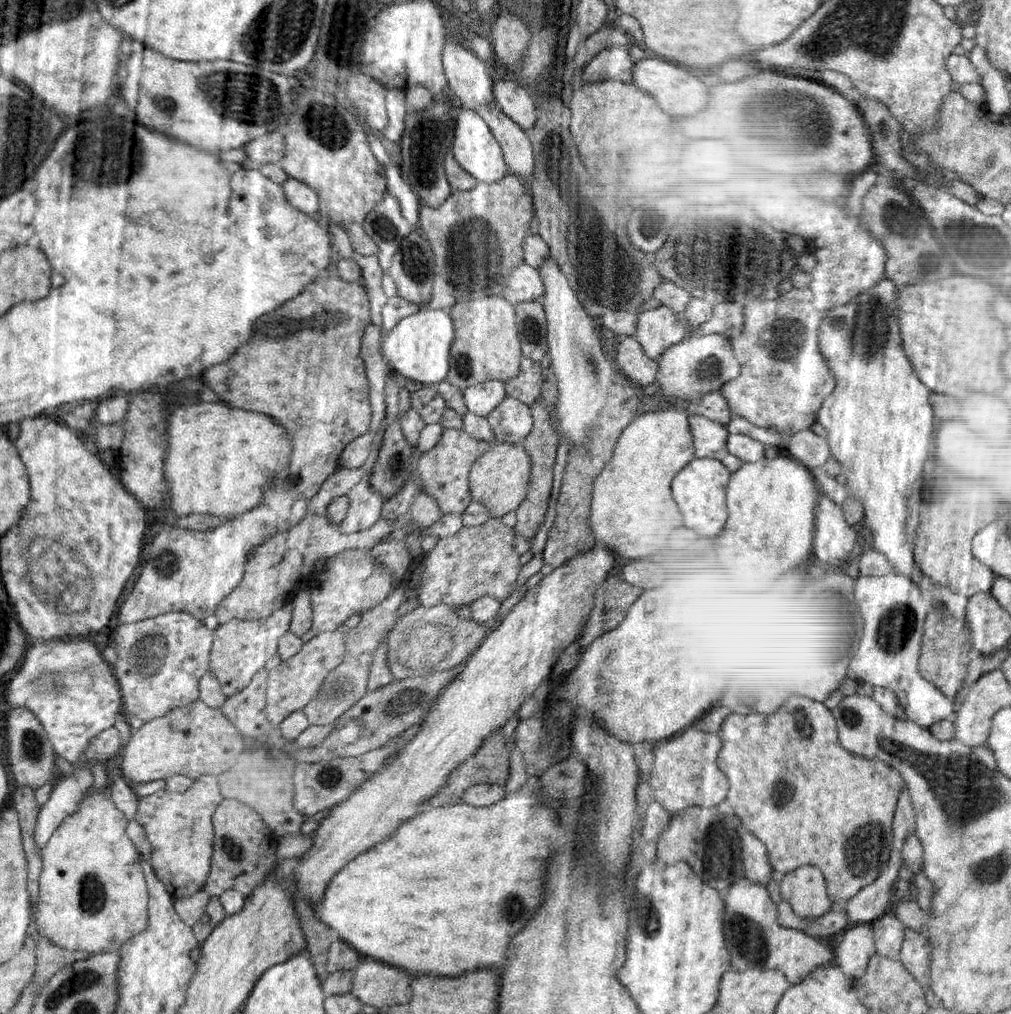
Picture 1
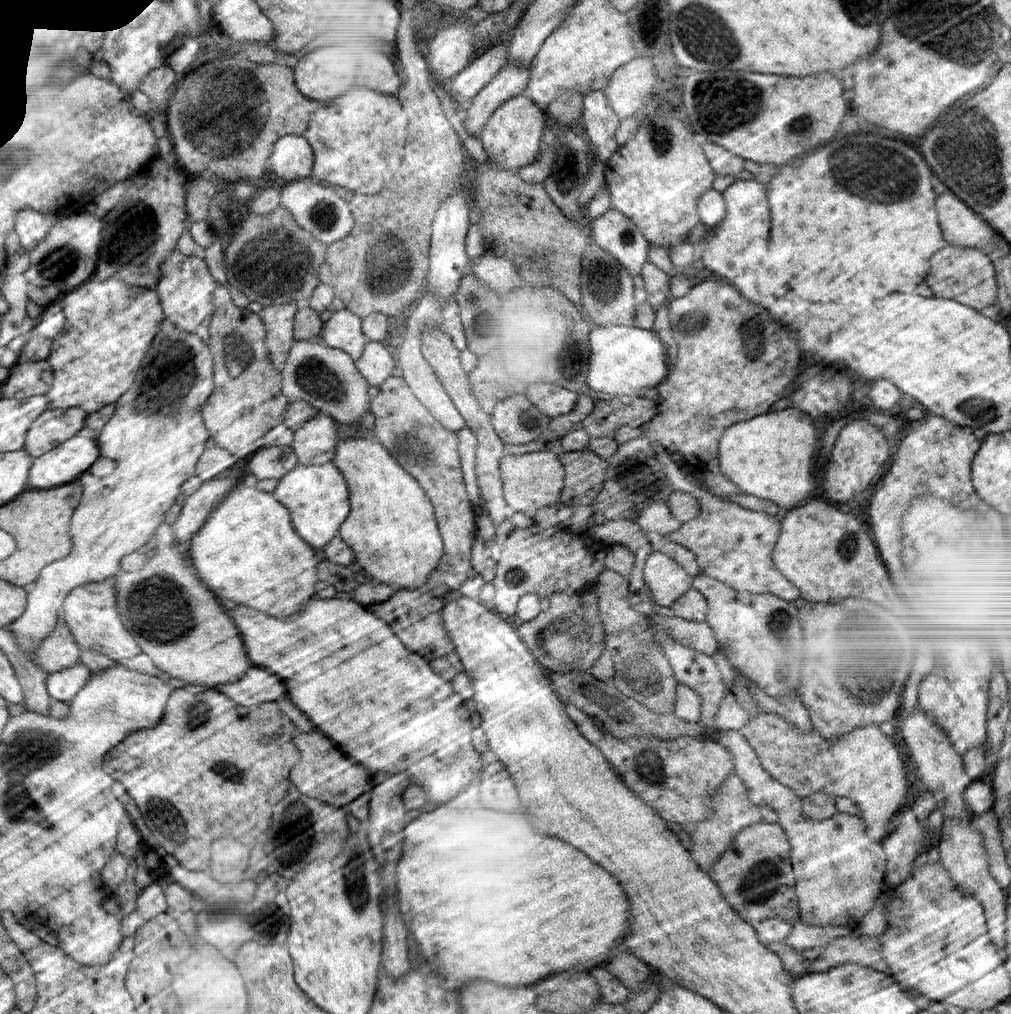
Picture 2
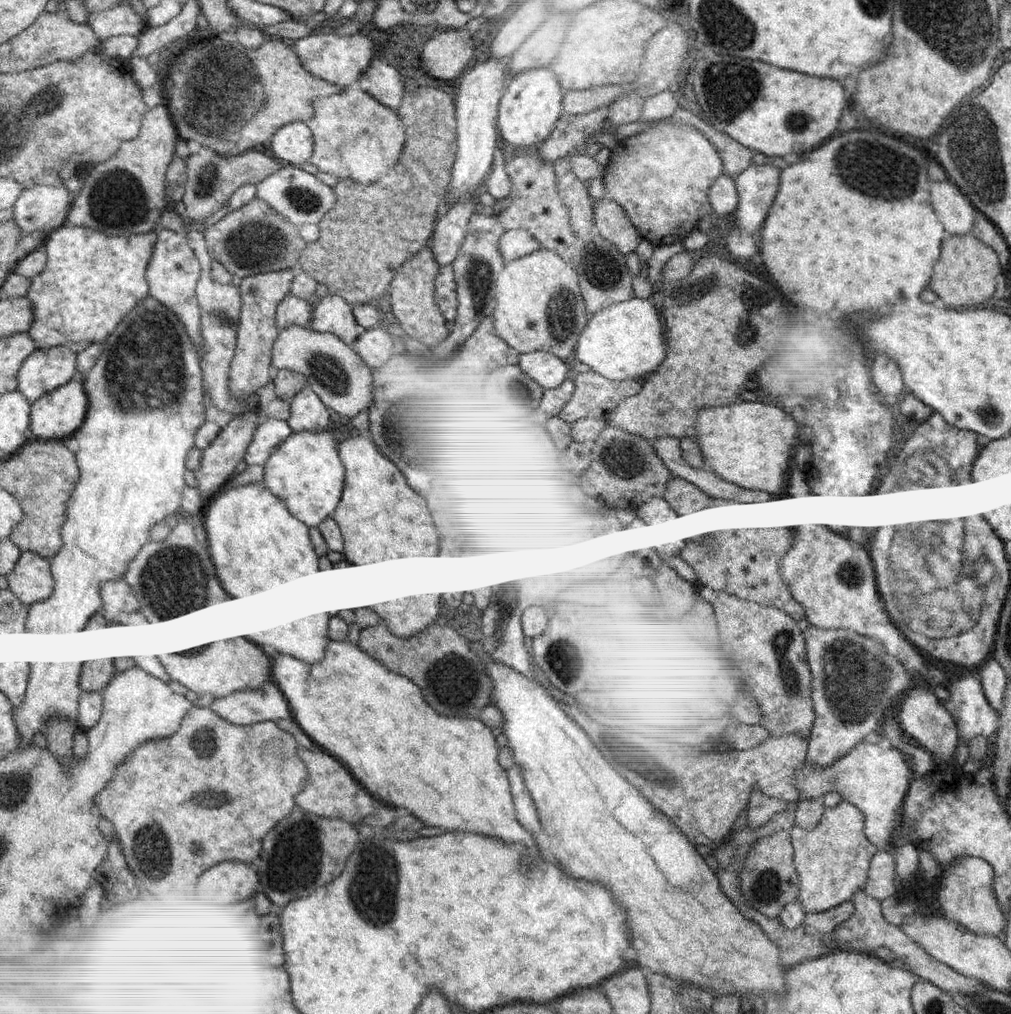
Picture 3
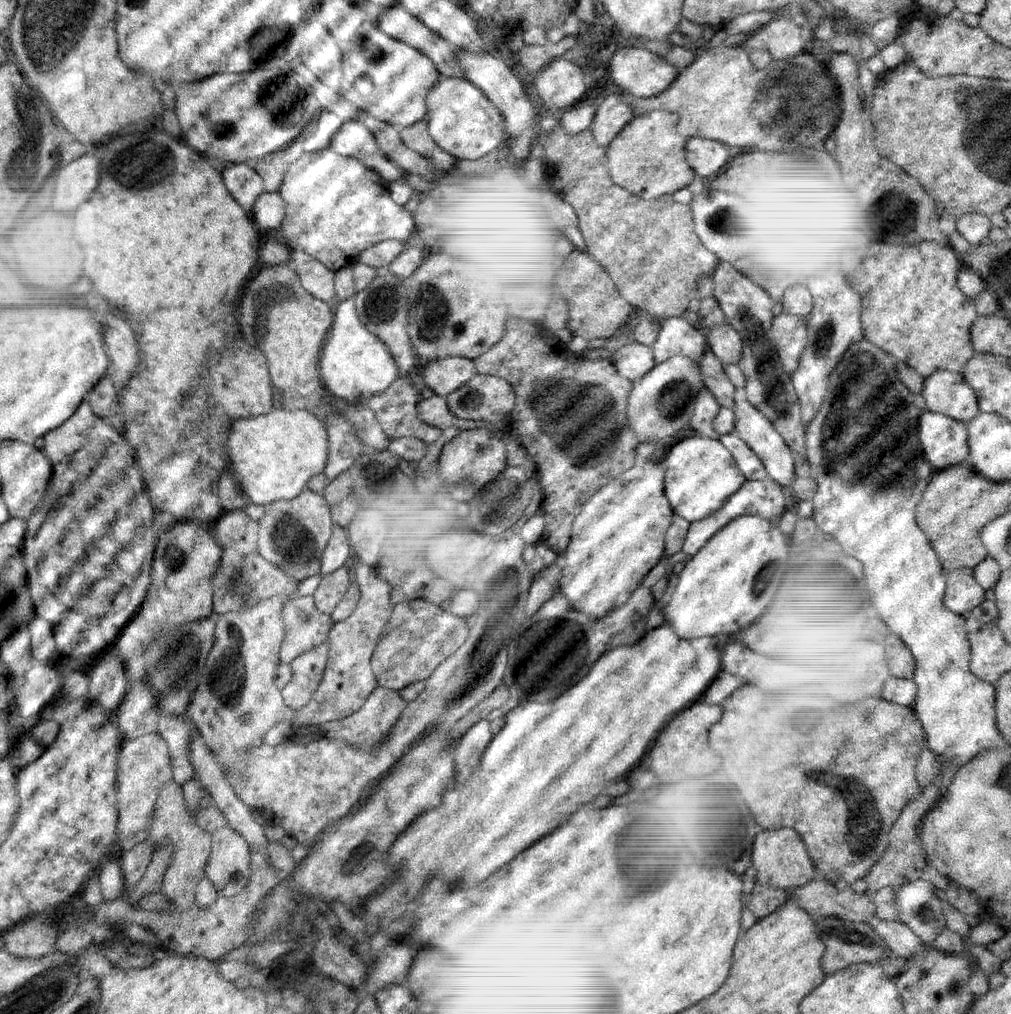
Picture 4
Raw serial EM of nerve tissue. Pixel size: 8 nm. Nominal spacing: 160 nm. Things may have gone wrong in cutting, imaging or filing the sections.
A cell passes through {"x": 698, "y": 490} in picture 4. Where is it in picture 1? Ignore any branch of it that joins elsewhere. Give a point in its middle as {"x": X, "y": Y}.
{"x": 701, "y": 490}

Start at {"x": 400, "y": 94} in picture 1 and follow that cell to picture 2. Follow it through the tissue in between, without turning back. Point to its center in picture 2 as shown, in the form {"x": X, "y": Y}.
{"x": 598, "y": 124}

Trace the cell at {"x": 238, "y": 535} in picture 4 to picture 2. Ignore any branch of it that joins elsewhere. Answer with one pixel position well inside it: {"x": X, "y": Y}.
{"x": 735, "y": 546}

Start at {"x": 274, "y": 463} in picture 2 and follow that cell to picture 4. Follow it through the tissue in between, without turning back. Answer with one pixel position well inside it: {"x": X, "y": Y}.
{"x": 748, "y": 463}

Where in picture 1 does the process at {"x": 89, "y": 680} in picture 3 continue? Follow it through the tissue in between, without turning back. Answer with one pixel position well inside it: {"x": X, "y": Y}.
{"x": 944, "y": 660}

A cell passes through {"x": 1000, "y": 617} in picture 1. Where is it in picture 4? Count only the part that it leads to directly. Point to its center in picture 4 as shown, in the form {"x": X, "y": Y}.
{"x": 962, "y": 594}

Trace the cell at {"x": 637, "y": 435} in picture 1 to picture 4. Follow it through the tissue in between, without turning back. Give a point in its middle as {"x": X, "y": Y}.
{"x": 621, "y": 530}

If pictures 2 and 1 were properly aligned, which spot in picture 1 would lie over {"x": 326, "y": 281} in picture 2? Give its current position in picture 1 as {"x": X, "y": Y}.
{"x": 667, "y": 283}

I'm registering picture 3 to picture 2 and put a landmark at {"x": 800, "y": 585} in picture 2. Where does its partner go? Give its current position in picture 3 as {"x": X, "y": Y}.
{"x": 800, "y": 603}

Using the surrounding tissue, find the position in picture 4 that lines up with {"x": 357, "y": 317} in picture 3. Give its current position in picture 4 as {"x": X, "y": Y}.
{"x": 664, "y": 330}

